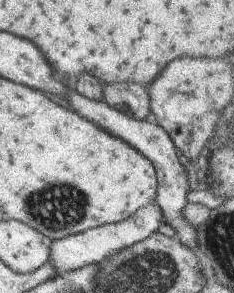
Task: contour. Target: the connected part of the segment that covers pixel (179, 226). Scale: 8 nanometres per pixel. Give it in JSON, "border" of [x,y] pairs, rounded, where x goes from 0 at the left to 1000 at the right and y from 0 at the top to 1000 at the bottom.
{"border":[[[291,297],[282,324],[265,334],[282,338],[286,348],[299,345],[299,379],[342,392],[350,406],[402,420],[419,440],[453,447],[453,454],[479,461],[479,468],[530,481],[543,495],[581,509],[607,536],[624,536],[624,543],[650,556],[671,611],[667,669],[654,686],[684,706],[684,724],[714,754],[714,768],[748,785],[761,829],[778,829],[795,850],[825,843],[846,846],[842,775],[803,768],[803,761],[786,754],[786,741],[778,741],[778,713],[786,713],[803,693],[799,662],[808,625],[799,594],[761,549],[744,495],[735,495],[735,481],[726,481],[705,447],[675,437],[675,427],[662,427],[645,410],[573,410],[556,396],[538,399],[538,392],[509,386],[496,372],[462,365],[436,338],[385,341],[359,334],[342,328],[316,300],[299,304],[299,297]]]}

